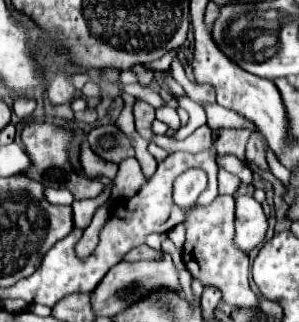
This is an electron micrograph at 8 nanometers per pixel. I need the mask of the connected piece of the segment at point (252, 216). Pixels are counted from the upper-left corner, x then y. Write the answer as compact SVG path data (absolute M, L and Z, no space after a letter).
M237 197L235 199L235 237L233 243L243 253L255 249L267 233L267 217L263 213L261 203L253 197Z

